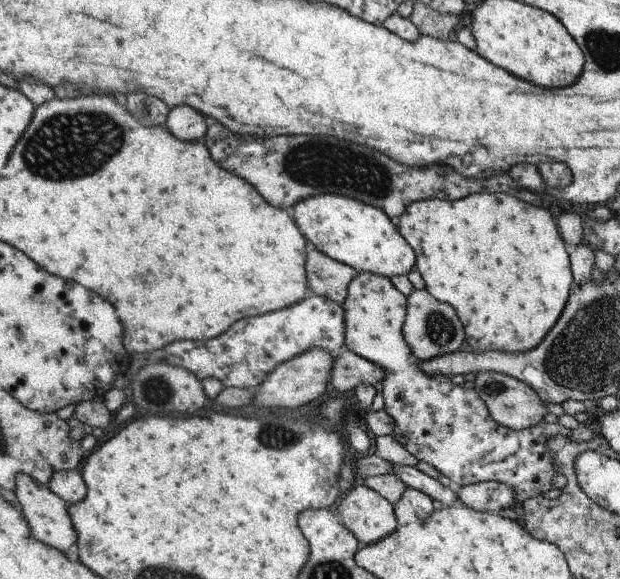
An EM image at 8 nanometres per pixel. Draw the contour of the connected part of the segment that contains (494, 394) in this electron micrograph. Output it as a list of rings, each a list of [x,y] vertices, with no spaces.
[[[478,372],[473,381],[474,390],[485,402],[491,418],[501,426],[522,431],[539,424],[547,414],[540,396],[528,384],[498,372]]]

